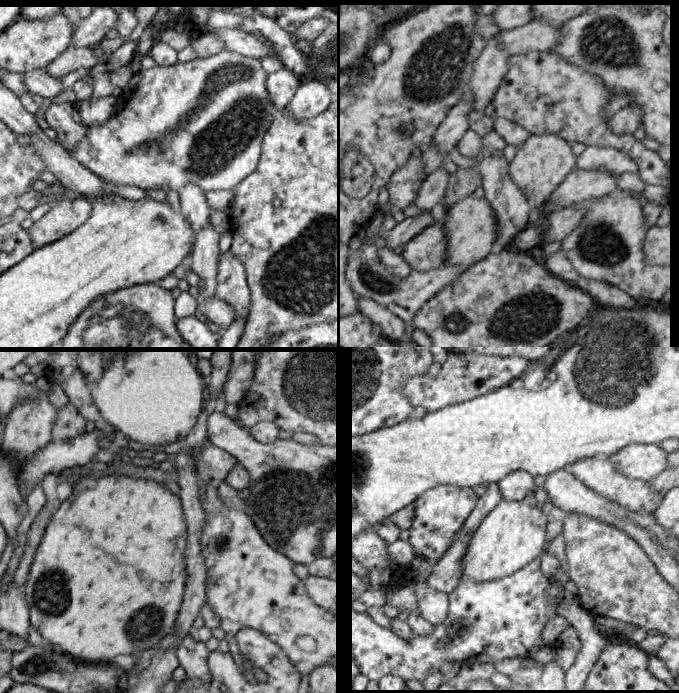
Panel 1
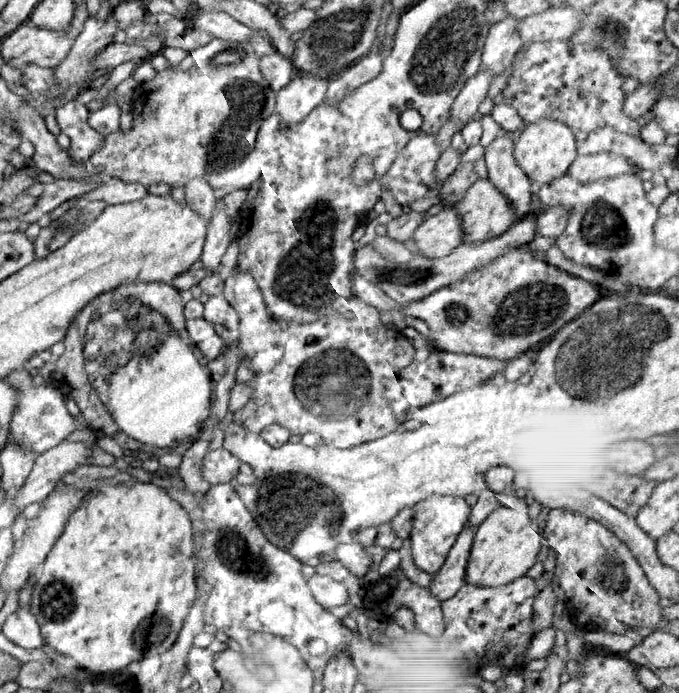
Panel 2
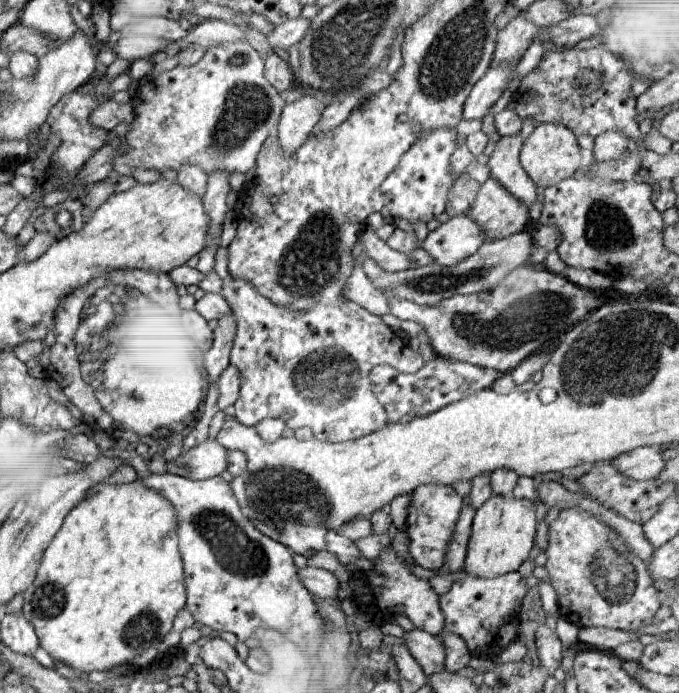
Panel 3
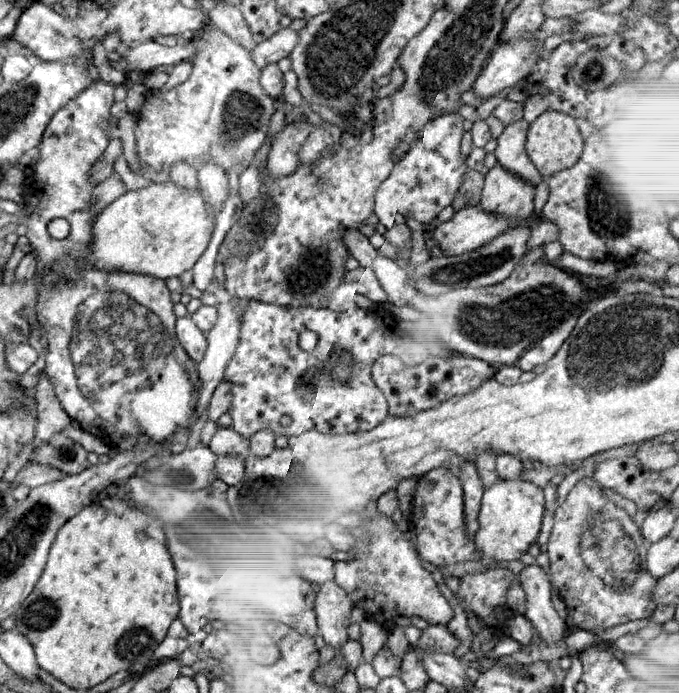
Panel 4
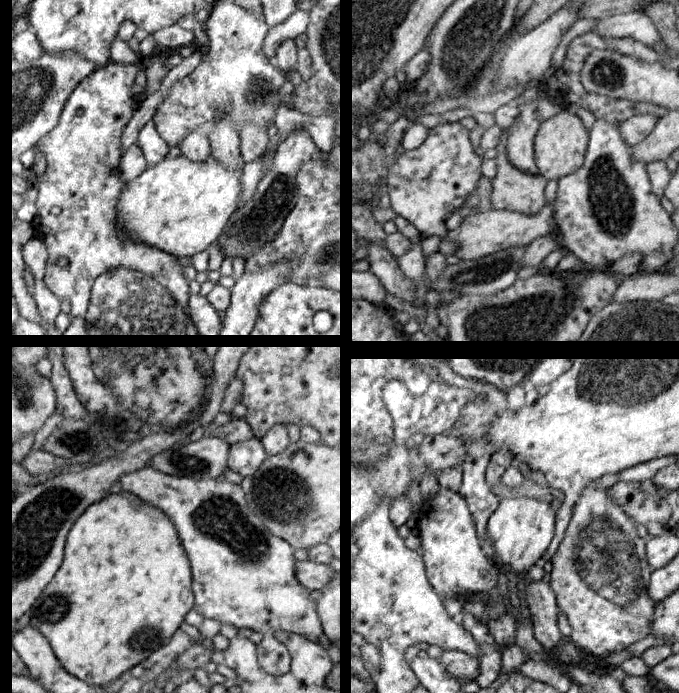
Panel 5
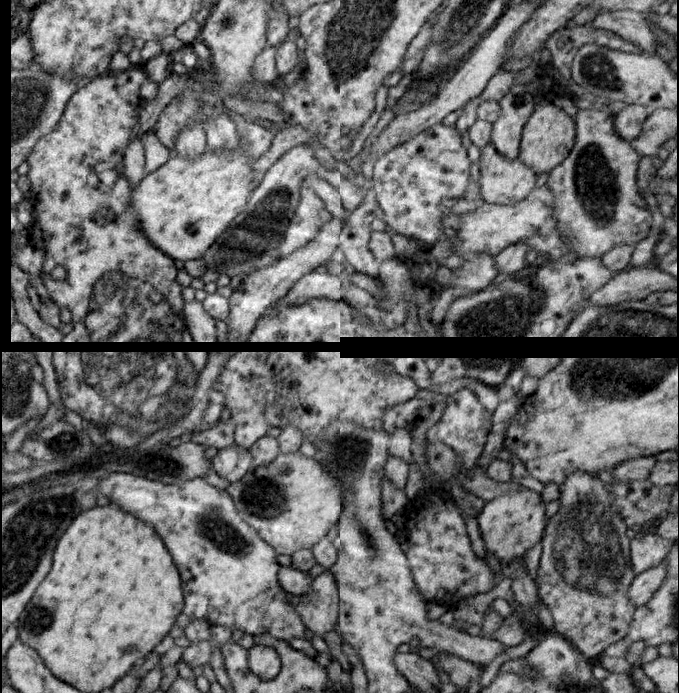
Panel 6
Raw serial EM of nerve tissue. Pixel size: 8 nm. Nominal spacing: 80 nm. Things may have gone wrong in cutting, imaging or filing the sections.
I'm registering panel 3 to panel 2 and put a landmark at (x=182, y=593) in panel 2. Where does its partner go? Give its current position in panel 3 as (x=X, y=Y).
(x=176, y=586)

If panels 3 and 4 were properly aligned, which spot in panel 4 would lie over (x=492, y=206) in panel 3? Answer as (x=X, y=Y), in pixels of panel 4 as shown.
(x=496, y=197)

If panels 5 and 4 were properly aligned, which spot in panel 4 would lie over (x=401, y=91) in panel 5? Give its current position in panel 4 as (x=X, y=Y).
(x=385, y=106)

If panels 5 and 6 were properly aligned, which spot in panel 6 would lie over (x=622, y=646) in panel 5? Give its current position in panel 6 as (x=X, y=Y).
(x=609, y=645)

